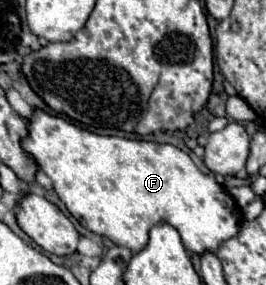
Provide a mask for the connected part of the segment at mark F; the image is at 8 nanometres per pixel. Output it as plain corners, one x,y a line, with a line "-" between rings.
34,108
32,116
28,118
28,136
22,138
20,144
28,154
34,156
38,166
52,180
58,198
84,228
94,234
106,236
114,244
126,246
132,252
138,252
142,250
142,246
146,246
148,230
158,222
174,226
182,236
184,246
196,254
202,254
206,250
216,252
224,240
238,234
242,212
238,218
232,198
212,178
212,174
202,174
192,158
172,144
100,136
72,124
66,118
52,116
40,108

